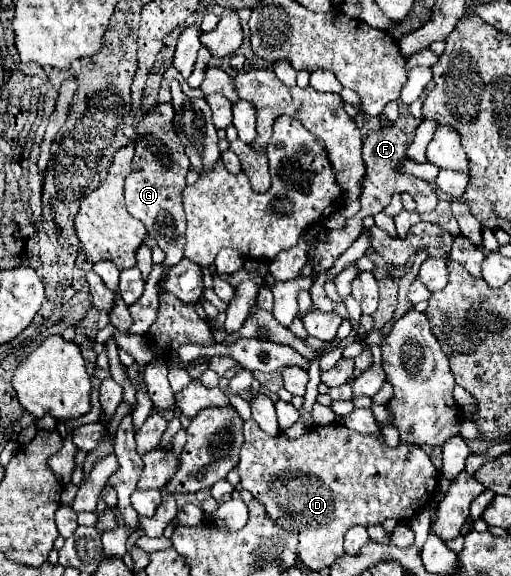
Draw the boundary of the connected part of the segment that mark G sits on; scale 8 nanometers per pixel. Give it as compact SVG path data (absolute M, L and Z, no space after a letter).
M158 103L142 117L134 137L134 171L124 185L128 213L146 225L148 235L154 237L158 247L166 253L164 265L168 267L176 265L184 257L186 217L182 209L182 189L186 187L186 173L190 169L182 143L174 133L172 117L174 107L170 103Z

